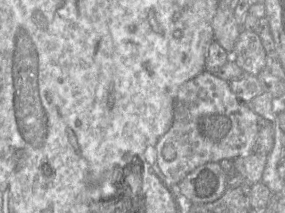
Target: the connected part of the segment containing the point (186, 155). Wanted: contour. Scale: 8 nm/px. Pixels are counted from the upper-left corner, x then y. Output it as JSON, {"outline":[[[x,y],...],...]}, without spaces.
{"outline":[[[204,70],[180,86],[174,100],[171,127],[154,146],[156,163],[166,182],[178,186],[200,165],[252,153],[259,128],[256,115],[237,98],[229,82]]]}

